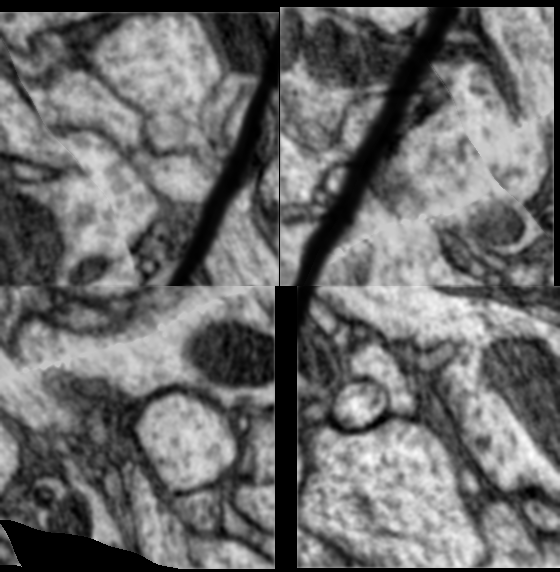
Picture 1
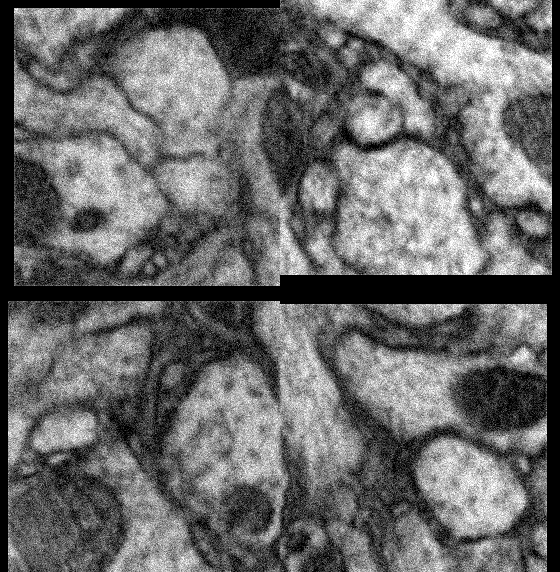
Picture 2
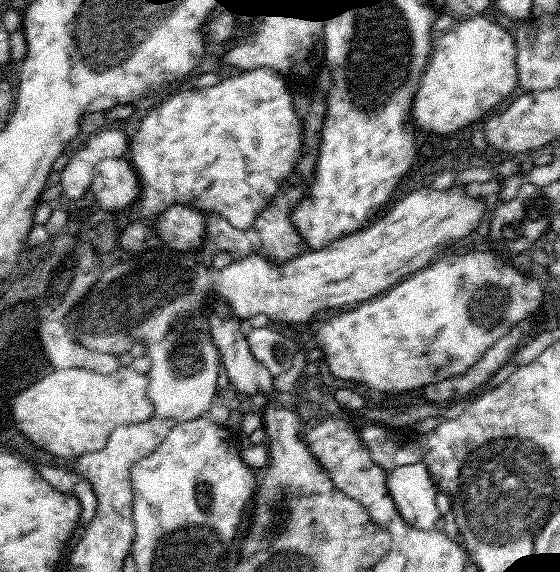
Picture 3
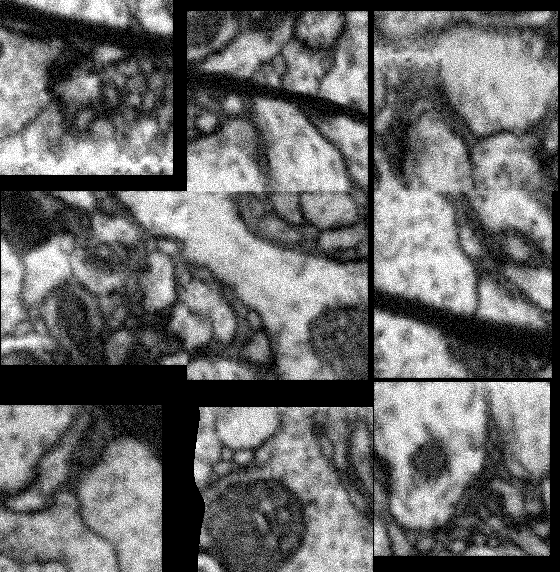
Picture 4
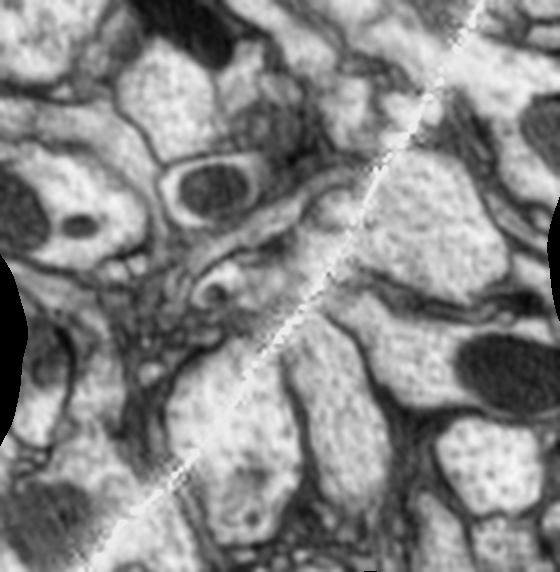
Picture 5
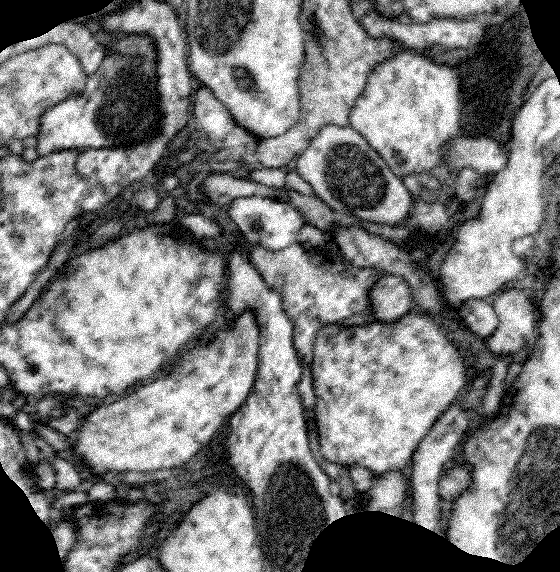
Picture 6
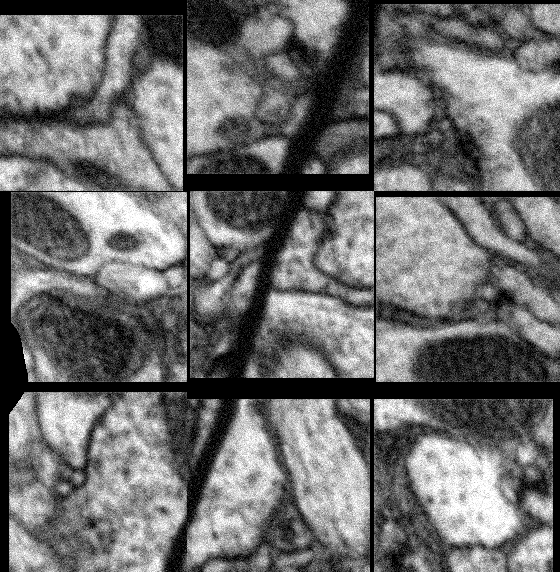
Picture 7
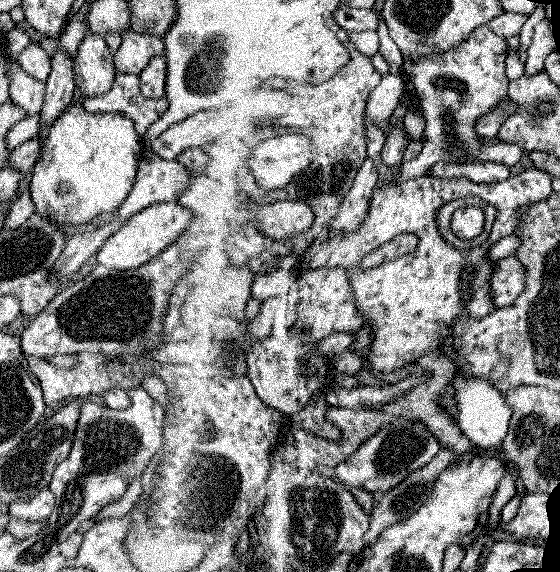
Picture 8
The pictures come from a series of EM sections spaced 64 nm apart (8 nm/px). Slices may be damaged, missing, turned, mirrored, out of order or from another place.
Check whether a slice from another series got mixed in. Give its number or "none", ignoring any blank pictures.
8

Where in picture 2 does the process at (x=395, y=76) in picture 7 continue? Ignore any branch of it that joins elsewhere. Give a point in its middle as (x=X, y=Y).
(x=383, y=77)

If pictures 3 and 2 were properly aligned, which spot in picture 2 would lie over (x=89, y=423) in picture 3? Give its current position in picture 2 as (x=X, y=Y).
(x=164, y=98)

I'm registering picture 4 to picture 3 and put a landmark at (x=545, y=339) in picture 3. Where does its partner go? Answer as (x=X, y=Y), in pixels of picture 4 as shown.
(x=392, y=516)

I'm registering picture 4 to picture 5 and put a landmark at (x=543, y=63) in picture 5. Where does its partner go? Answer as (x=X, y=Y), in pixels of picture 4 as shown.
(x=333, y=274)

